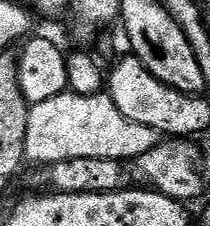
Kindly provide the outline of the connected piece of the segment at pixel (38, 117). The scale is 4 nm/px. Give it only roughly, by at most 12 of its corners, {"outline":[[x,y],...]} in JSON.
{"outline":[[106,92],[31,106],[25,157],[130,162],[159,144]]}

